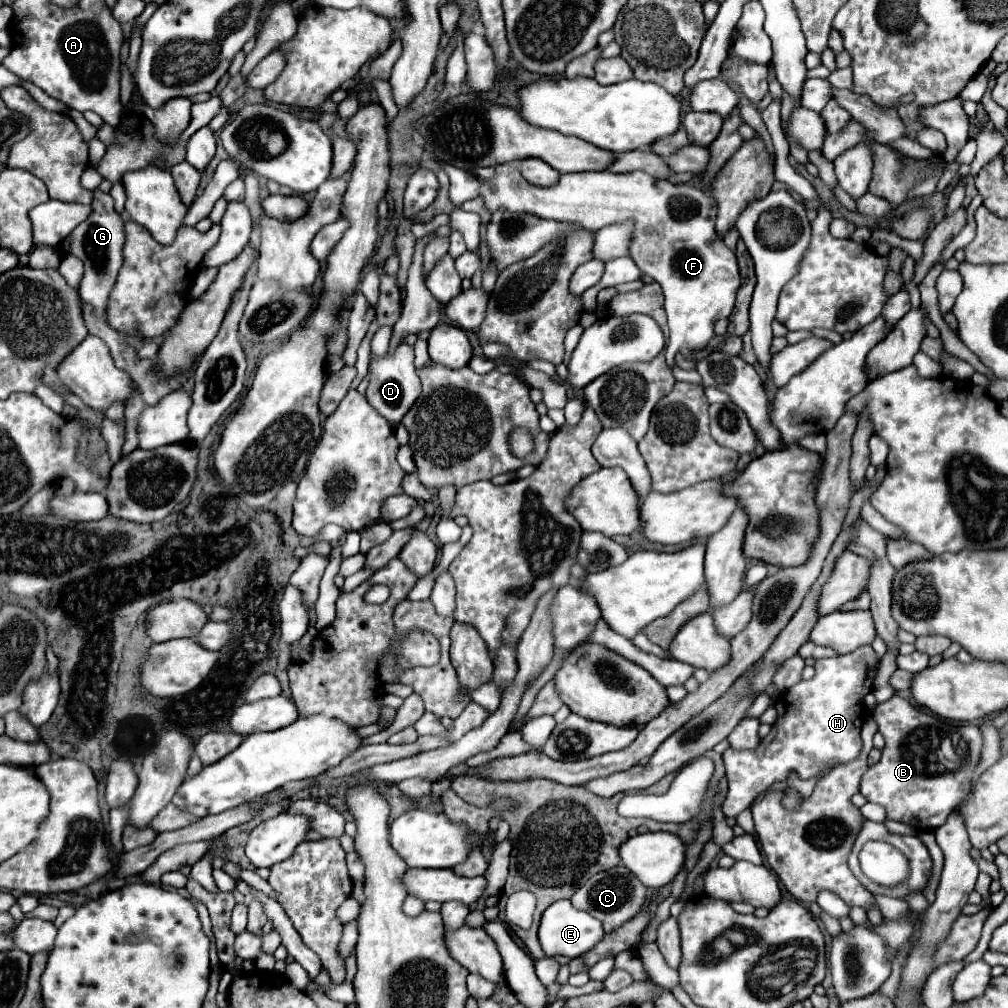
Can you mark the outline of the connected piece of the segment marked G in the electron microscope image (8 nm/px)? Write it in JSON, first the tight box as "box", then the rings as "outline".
{"box":[72,188,126,321],"outline":[[[98,188],[94,190],[94,203],[92,203],[92,213],[90,217],[78,225],[72,233],[72,255],[76,255],[82,263],[84,263],[84,275],[80,281],[80,297],[82,301],[86,301],[88,305],[94,307],[94,315],[106,321],[106,305],[110,299],[110,293],[116,285],[116,277],[118,277],[118,269],[122,267],[124,261],[124,241],[126,241],[126,233],[124,233],[124,219],[122,215],[114,209],[112,199],[102,193]]]}

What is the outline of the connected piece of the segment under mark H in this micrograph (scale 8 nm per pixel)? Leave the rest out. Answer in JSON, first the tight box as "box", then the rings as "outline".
{"box":[722,645,880,817],"outline":[[[862,645],[852,653],[832,659],[816,659],[814,679],[800,681],[790,693],[782,693],[778,705],[774,705],[778,719],[760,745],[754,751],[724,751],[722,757],[730,783],[728,797],[722,805],[724,815],[736,817],[774,781],[786,781],[792,771],[800,779],[810,779],[830,761],[846,763],[858,757],[862,749],[860,725],[864,719],[864,695],[872,691],[872,677],[878,663],[880,659],[872,645]]]}

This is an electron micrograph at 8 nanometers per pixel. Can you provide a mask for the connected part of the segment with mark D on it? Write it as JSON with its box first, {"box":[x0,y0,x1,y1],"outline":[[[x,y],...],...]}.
{"box":[366,343,422,425],"outline":[[[402,343],[392,355],[388,353],[384,357],[372,361],[370,369],[372,369],[372,379],[366,389],[366,399],[384,419],[398,425],[402,421],[402,417],[412,409],[416,399],[422,395],[420,377],[414,369],[414,349],[406,343]]]}

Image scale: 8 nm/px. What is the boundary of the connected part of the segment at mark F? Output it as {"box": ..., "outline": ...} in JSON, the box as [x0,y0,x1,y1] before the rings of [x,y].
{"box":[480,163,740,367],"outline":[[[506,163],[496,167],[492,179],[486,179],[480,197],[484,203],[492,203],[492,213],[496,209],[524,211],[554,221],[578,223],[592,233],[604,225],[632,221],[634,239],[630,243],[630,257],[644,275],[660,283],[666,297],[664,309],[670,327],[666,361],[670,367],[676,363],[676,353],[690,357],[692,351],[704,349],[714,337],[714,323],[732,313],[740,287],[736,255],[714,229],[714,197],[698,187],[670,183],[668,179],[656,179],[642,171],[620,175],[610,171],[564,173],[558,185],[536,187],[520,175],[514,163]]]}

